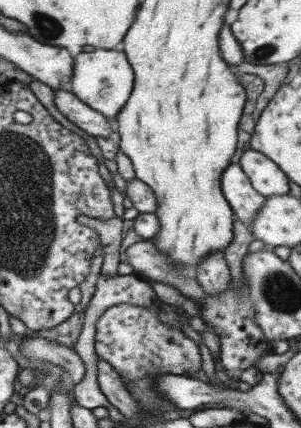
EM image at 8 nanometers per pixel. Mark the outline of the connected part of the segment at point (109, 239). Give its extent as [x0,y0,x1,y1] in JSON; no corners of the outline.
[80,216,123,278]

